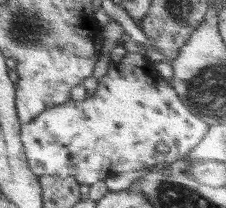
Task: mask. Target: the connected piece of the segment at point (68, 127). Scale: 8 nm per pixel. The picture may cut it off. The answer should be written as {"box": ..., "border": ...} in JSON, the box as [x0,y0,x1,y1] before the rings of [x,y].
{"box":[22,52,210,185],"border":[[[127,52],[119,62],[109,64],[107,75],[97,80],[97,89],[89,93],[85,100],[72,99],[48,108],[30,123],[22,124],[23,147],[31,171],[37,177],[73,176],[78,185],[92,185],[120,172],[144,170],[163,162],[170,165],[185,158],[199,144],[210,126],[204,121],[204,116],[194,113],[180,100],[175,88],[170,90],[164,77],[155,74],[152,78],[134,78],[140,74],[150,75],[154,71],[153,66],[142,54]]]}

